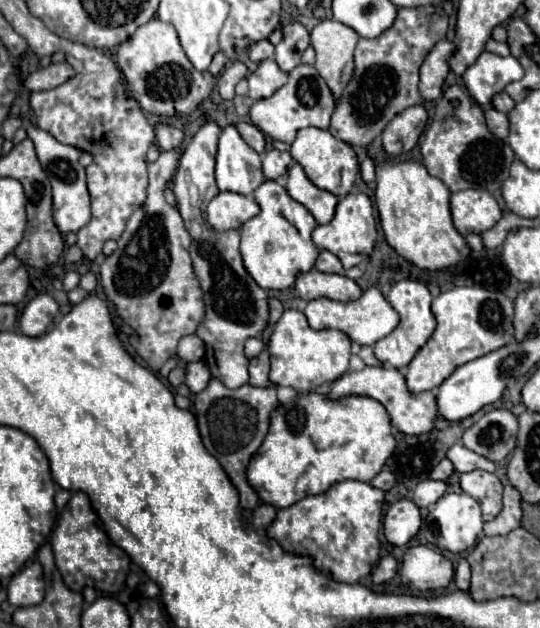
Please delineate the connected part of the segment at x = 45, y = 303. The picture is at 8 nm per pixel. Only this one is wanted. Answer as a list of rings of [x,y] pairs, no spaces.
[[[38,294],[30,300],[20,316],[20,332],[26,336],[40,336],[48,330],[58,314],[58,304],[48,294]]]

